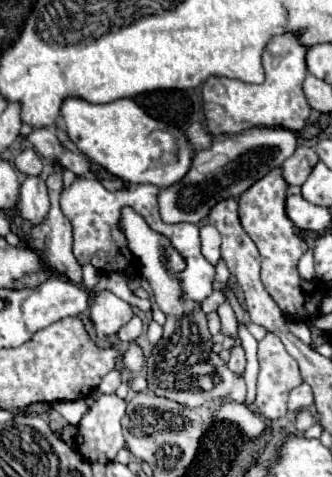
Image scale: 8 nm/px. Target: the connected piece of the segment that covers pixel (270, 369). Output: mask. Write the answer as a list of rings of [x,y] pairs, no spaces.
[[[271,333],[258,342],[258,362],[260,374],[256,404],[266,418],[276,420],[286,414],[290,390],[302,382],[300,370],[281,340]]]

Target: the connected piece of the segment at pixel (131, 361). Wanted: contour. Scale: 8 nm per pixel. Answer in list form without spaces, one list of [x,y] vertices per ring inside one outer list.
[[[132,344],[126,352],[124,352],[124,368],[128,372],[140,372],[140,368],[144,366],[144,354],[140,350],[138,344]]]

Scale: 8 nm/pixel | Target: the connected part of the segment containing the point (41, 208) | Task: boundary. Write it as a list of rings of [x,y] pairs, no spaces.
[[[26,176],[26,180],[20,186],[20,198],[18,198],[20,216],[24,220],[30,220],[32,224],[40,224],[50,210],[48,202],[48,188],[46,182],[40,176]]]

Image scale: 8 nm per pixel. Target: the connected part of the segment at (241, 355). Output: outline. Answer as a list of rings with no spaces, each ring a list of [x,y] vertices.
[[[236,344],[232,350],[230,350],[230,360],[228,360],[228,368],[236,374],[236,376],[242,376],[244,374],[244,368],[246,368],[246,352],[240,344]]]

